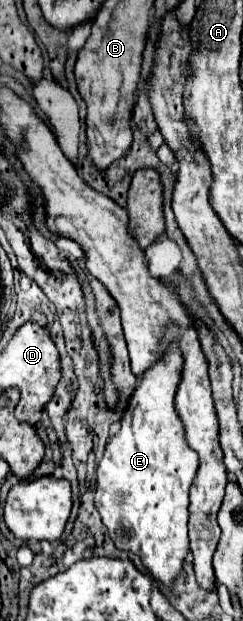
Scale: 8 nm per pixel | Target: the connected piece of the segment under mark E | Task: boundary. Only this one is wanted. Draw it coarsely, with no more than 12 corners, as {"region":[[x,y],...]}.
{"region":[[182,354],[146,370],[94,498],[116,548],[168,588],[198,454],[174,410]]}

